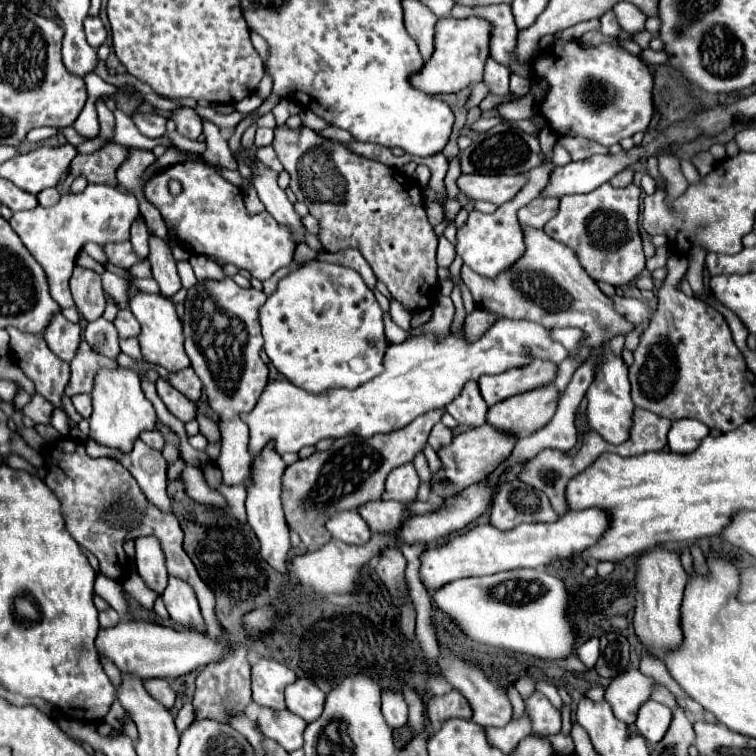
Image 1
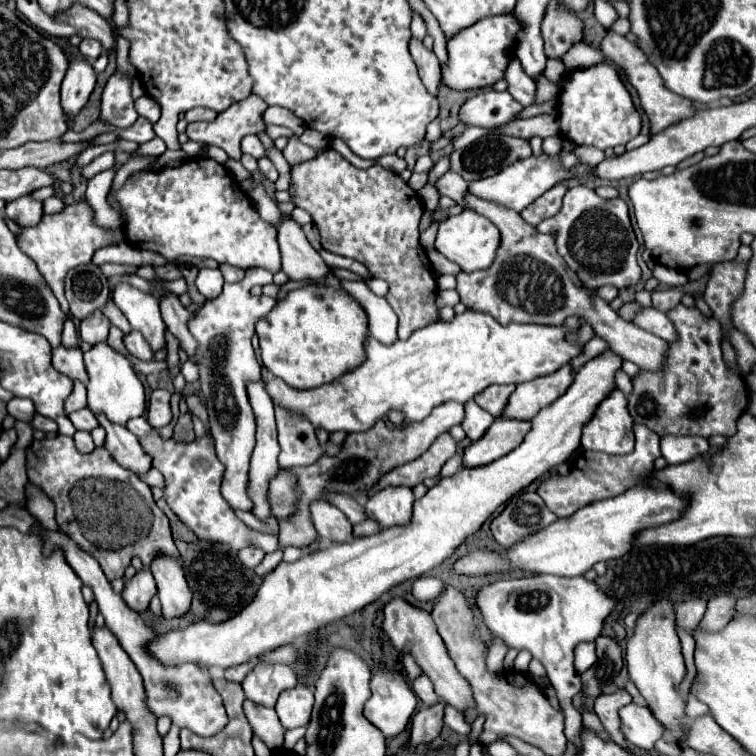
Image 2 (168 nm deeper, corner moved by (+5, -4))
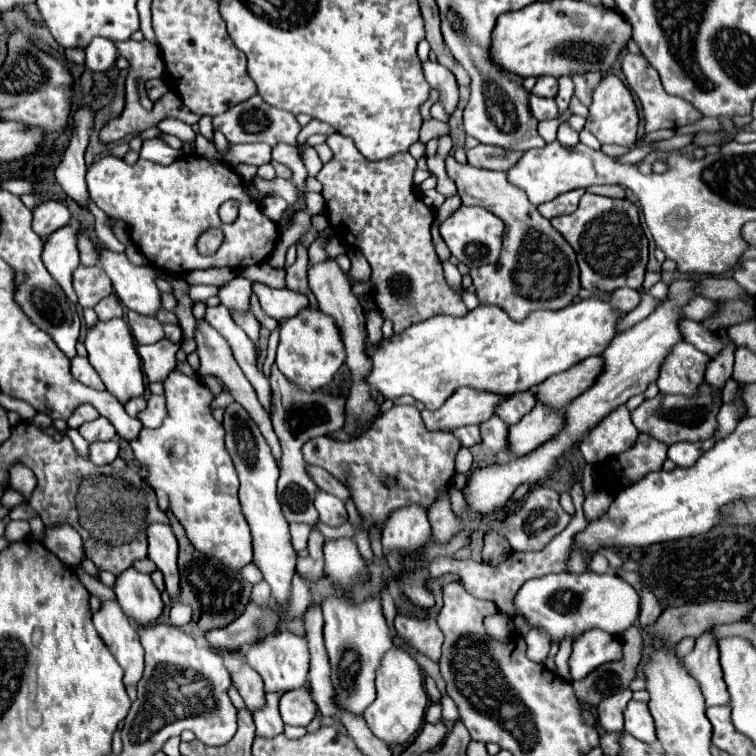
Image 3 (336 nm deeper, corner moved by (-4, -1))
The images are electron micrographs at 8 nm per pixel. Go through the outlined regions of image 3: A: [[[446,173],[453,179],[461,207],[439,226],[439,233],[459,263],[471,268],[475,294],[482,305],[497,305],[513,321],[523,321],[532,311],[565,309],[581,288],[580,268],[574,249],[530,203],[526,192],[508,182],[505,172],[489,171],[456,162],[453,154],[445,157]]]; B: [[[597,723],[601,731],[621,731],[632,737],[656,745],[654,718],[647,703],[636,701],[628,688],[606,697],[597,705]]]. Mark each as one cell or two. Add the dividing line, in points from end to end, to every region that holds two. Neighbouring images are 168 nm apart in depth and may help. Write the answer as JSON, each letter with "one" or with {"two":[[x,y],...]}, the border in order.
{"A":{"two":[[462,205],[481,205],[495,214],[504,225],[501,249],[497,260],[471,268]]},"B":{"two":[[632,697],[623,710],[623,729]]}}

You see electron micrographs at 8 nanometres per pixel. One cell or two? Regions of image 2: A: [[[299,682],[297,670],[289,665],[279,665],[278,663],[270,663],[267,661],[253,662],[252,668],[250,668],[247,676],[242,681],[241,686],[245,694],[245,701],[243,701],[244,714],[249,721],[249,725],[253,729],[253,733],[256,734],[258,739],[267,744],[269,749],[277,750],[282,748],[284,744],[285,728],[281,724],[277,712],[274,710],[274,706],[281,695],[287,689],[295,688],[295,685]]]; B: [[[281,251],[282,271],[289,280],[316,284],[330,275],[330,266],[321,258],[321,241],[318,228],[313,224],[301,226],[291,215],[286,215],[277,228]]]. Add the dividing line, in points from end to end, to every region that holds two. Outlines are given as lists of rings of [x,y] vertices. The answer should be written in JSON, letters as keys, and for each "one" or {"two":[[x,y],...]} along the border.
{"A":{"two":[[246,699],[248,698],[261,705],[273,707]]},"B":{"two":[[301,226],[306,239],[319,251]]}}

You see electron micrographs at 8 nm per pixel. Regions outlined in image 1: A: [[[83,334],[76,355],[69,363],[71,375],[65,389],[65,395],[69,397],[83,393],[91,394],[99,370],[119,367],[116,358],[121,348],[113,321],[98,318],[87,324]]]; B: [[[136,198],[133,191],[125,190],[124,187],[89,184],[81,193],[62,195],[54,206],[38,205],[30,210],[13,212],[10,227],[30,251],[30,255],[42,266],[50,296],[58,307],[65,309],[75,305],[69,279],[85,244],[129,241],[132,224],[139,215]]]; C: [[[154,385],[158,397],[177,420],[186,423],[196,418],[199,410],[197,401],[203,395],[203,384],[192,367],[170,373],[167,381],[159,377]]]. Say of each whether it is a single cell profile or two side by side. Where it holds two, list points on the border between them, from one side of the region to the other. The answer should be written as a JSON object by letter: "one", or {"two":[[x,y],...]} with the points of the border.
{"A":{"two":[[84,338],[84,341],[94,351],[115,361]]},"B":"one","C":{"two":[[167,382],[182,392],[196,401]]}}

